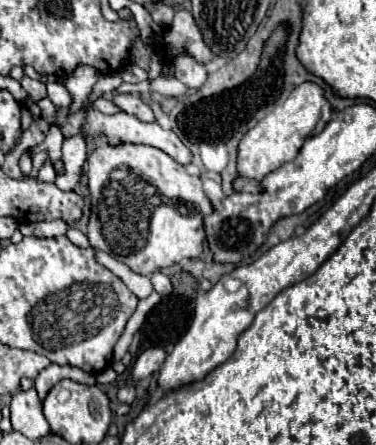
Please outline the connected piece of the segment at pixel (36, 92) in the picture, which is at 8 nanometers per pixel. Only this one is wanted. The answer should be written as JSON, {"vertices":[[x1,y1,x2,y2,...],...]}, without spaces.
{"vertices":[[24,76,24,78,20,80,20,84,22,84,22,88,30,94,30,100,32,100,32,102,40,100,42,96,46,96,46,88,44,88,44,84,42,84,40,80,32,80,32,78]]}

